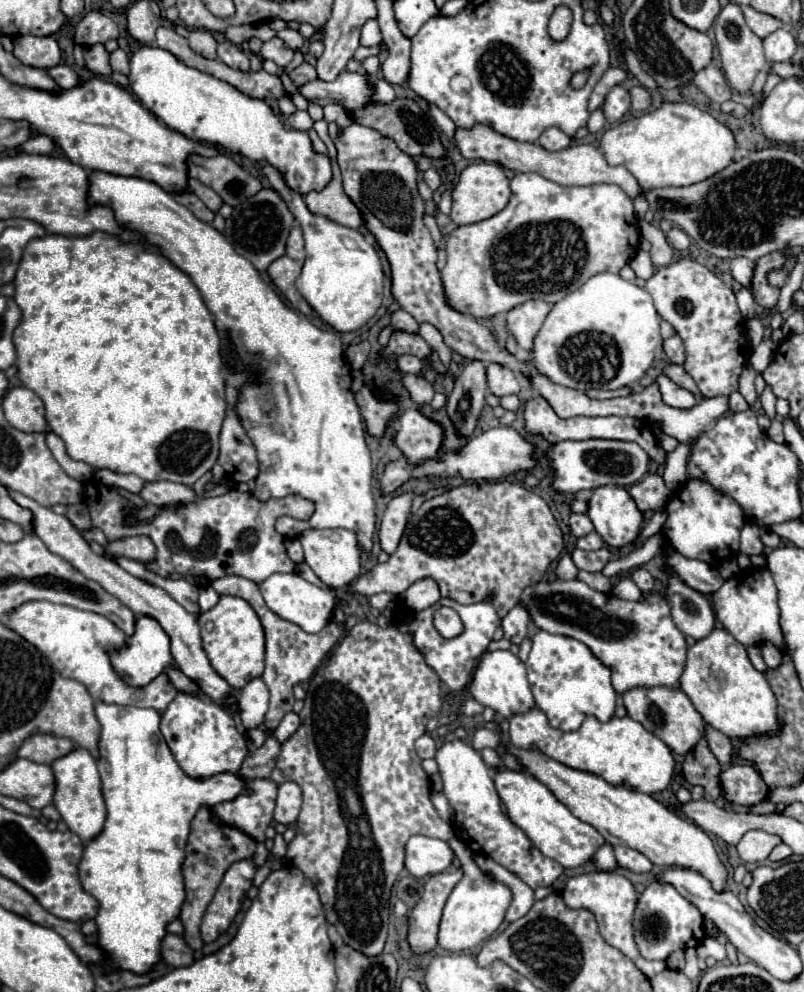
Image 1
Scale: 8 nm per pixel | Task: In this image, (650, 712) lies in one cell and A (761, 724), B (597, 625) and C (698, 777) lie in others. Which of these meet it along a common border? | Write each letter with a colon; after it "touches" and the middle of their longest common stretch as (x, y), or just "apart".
A: touches (693, 705)
B: touches (649, 687)
C: touches (695, 745)

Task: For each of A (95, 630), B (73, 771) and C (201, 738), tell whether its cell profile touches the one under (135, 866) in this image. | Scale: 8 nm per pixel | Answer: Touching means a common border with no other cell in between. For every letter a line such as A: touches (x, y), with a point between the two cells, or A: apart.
A: touches (129, 704)
B: touches (104, 802)
C: touches (177, 761)

